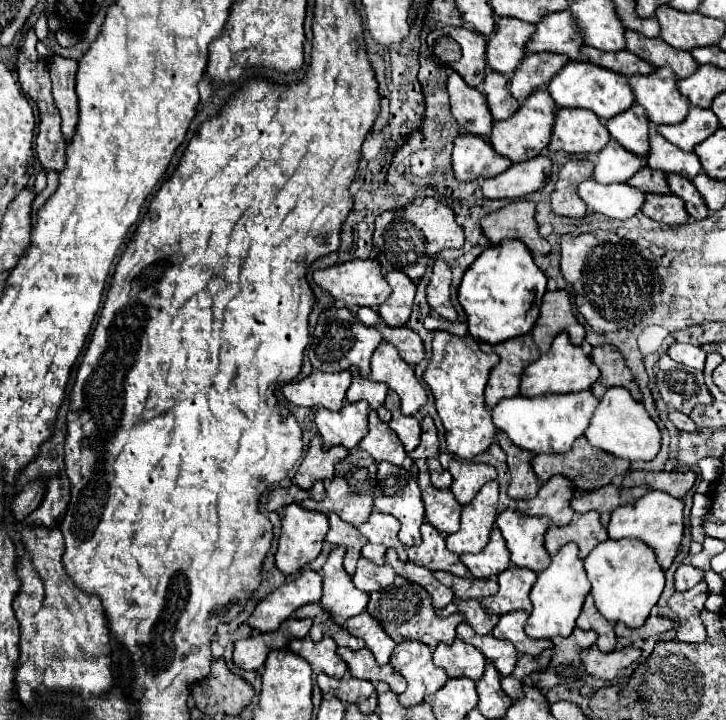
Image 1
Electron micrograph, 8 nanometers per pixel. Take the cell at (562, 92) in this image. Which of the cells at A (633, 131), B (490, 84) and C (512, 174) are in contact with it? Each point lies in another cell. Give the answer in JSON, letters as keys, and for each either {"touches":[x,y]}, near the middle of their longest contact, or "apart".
{"A":{"touches":[618,113]},"B":"apart","C":"apart"}

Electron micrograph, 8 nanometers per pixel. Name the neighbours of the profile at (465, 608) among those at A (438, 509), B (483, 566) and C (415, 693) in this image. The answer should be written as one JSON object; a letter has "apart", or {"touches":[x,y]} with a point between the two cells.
{"A":"apart","B":"apart","C":"apart"}

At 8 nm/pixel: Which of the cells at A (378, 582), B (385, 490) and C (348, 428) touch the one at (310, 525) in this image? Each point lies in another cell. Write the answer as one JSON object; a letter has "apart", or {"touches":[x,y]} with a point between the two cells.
{"A":"apart","B":"apart","C":"apart"}

